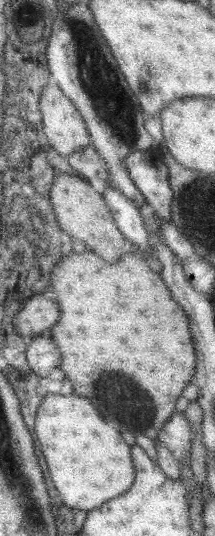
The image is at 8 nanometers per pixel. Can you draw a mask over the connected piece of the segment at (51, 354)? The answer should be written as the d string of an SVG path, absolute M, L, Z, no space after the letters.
M44 336L27 341L26 354L32 370L41 377L50 376L52 370L59 368L63 359L61 350L58 350L57 342L52 338L44 338Z

